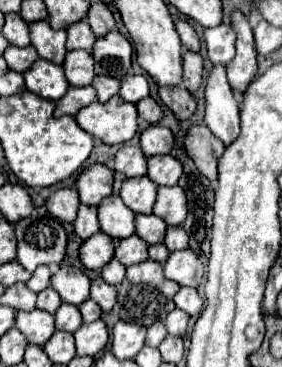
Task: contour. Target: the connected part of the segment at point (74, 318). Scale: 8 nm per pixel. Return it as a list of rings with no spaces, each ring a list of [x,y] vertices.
[[[61,303],[59,309],[55,311],[55,327],[59,331],[67,331],[67,333],[75,333],[79,329],[79,325],[83,323],[81,313],[75,305],[71,303]]]

